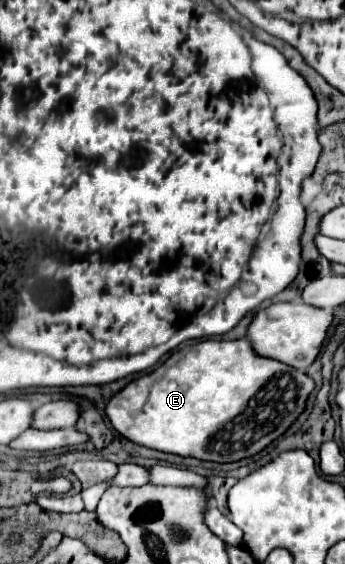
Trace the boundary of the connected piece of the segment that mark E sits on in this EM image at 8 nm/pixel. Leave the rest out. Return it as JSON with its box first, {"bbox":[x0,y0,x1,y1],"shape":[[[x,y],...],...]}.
{"bbox":[106,338,314,462],"shape":[[[246,338],[204,340],[172,352],[156,370],[118,390],[106,406],[106,416],[114,430],[134,444],[198,460],[236,462],[254,456],[282,436],[304,410],[312,388],[314,382],[304,372],[254,354]]]}

